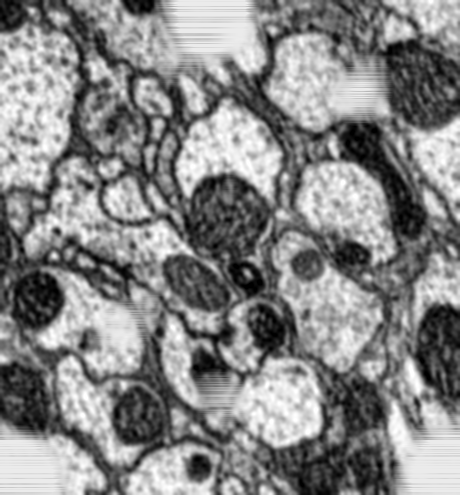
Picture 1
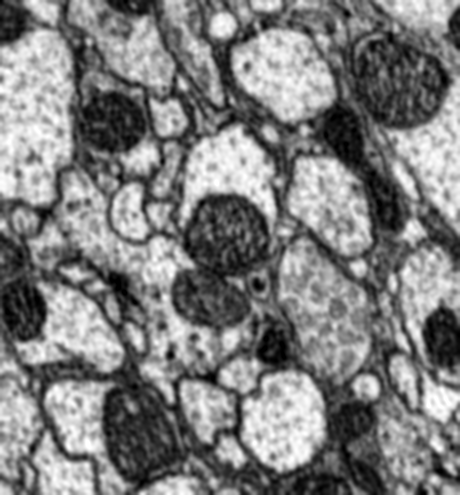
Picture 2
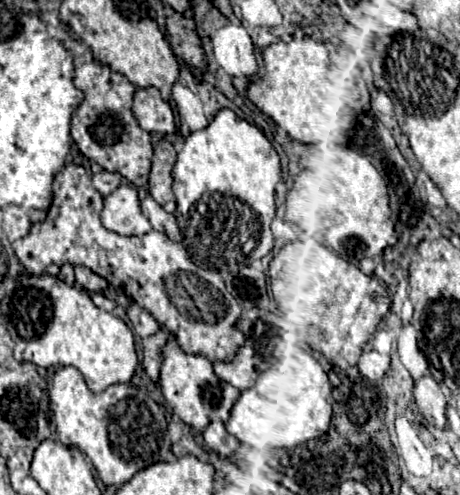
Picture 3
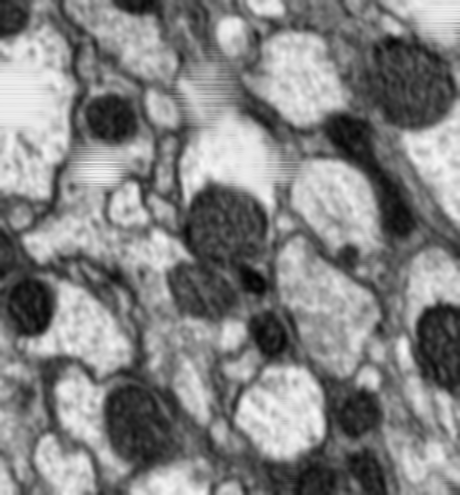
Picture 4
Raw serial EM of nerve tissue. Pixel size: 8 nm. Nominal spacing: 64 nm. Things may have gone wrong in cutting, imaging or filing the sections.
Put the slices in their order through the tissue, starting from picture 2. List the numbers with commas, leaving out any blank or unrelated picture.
2, 4, 3, 1

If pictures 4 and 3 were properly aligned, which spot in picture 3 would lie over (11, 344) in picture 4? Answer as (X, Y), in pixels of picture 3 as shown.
(8, 353)

